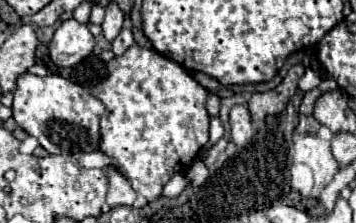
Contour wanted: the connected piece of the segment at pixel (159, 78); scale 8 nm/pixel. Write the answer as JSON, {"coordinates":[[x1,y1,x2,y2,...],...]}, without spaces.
{"coordinates":[[137,44,109,60,107,72,107,78,89,90,105,104,99,150,115,160,115,168,131,182,135,192,153,202,171,176,185,172,201,146,209,142,205,108,209,92,181,64]]}

